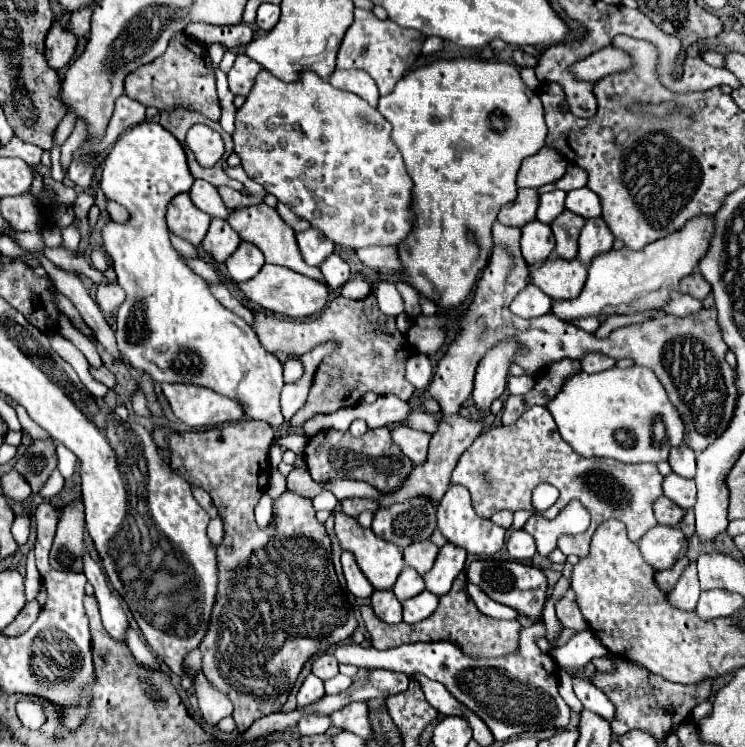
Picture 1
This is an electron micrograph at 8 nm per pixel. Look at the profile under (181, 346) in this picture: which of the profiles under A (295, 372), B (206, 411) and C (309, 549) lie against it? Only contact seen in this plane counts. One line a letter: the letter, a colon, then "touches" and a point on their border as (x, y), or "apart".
A: touches (282, 375)
B: touches (210, 389)
C: touches (262, 421)

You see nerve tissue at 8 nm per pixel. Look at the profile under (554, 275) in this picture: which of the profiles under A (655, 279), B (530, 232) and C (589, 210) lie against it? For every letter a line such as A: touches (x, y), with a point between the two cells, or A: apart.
A: touches (581, 289)
B: touches (542, 262)
C: apart

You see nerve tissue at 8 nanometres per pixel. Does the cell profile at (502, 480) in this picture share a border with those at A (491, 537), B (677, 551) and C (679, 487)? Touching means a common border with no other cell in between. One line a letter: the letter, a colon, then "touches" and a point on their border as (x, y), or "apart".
A: touches (471, 500)
B: touches (646, 532)
C: touches (661, 486)

